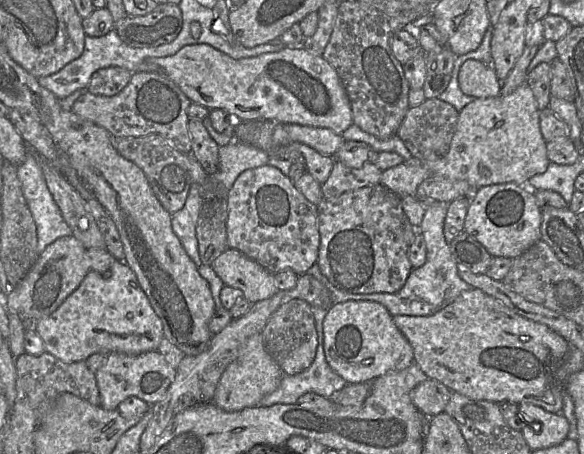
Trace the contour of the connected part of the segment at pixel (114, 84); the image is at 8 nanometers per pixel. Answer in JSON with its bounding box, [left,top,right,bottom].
[87,66,132,96]

